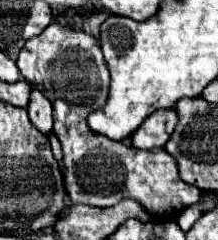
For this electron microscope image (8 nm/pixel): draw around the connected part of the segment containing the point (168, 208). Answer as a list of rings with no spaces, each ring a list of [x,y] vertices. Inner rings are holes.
[[[52,22],[52,26],[22,46],[16,66],[22,78],[34,84],[52,102],[54,134],[62,144],[66,166],[64,184],[72,204],[102,208],[132,198],[160,218],[174,220],[182,208],[200,200],[202,190],[180,180],[176,160],[164,148],[136,150],[122,142],[110,142],[110,138],[92,134],[88,128],[86,116],[102,108],[108,96],[108,68],[94,36],[68,24]]]

